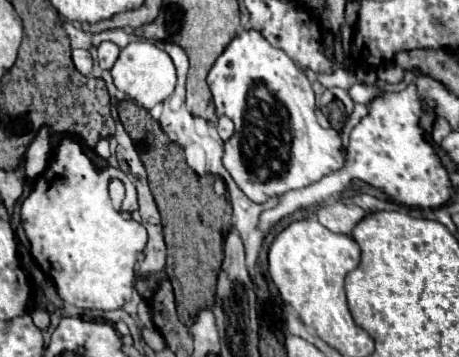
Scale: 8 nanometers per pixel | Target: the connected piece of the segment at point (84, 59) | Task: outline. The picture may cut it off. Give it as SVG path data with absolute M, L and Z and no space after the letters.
M72 49L72 61L76 65L76 69L82 73L82 75L90 75L92 71L92 57L86 49Z

